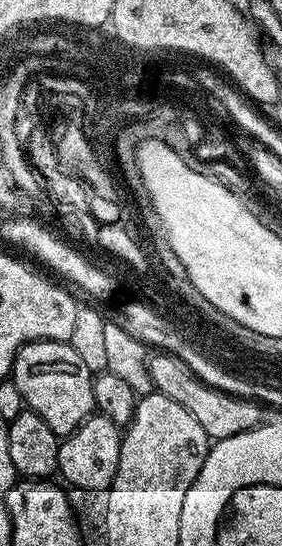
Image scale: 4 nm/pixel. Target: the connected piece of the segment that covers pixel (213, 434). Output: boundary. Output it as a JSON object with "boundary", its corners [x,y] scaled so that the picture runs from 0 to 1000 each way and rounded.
{"boundary":[[[546,647],[528,652],[525,670],[532,694],[546,700],[546,716],[624,734],[624,742],[667,749],[667,756],[681,756],[681,764],[695,764],[709,786],[723,786],[734,804],[770,808],[837,800],[837,793],[865,793],[901,782],[929,780],[936,745],[926,736],[904,734],[897,729],[816,723],[801,716],[745,709],[638,654],[617,648]]]}

